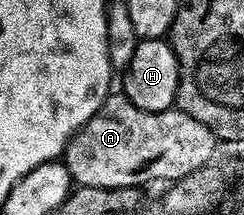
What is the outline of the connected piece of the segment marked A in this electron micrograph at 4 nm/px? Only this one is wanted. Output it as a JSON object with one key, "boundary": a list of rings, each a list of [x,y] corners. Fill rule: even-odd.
{"boundary":[[[114,91],[106,96],[96,115],[74,132],[74,137],[66,144],[64,164],[71,182],[78,187],[147,187],[153,181],[173,183],[192,175],[192,171],[200,171],[200,167],[215,160],[214,145],[214,133],[184,110],[171,107],[164,111],[144,111],[129,101],[125,93]]]}

